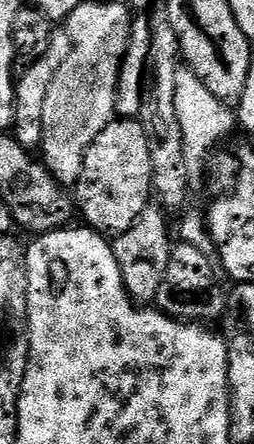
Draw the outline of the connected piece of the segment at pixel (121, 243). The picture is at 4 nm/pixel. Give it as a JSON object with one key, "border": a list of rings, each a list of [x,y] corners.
{"border":[[[151,205],[136,217],[132,229],[117,236],[113,240],[116,265],[120,265],[120,273],[124,277],[126,292],[139,305],[150,305],[157,300],[160,285],[164,285],[164,273],[168,273],[168,257],[172,246],[170,239],[170,223],[167,212],[161,206]]]}

